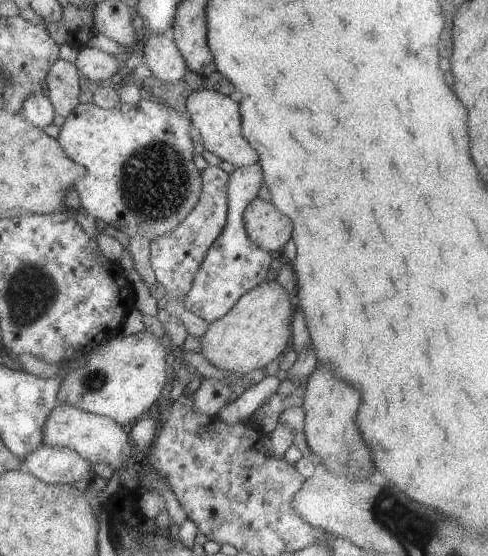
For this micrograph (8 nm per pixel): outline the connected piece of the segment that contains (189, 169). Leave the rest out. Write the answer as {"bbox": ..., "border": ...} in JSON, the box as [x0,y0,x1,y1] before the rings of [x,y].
{"bbox":[54,95,201,240],"border":[[[143,95],[142,99],[137,104],[123,104],[119,103],[118,106],[108,110],[102,110],[102,108],[96,108],[96,106],[89,104],[78,104],[74,106],[74,109],[68,116],[64,117],[64,122],[58,126],[58,134],[54,139],[56,144],[62,148],[64,156],[72,159],[73,161],[78,162],[79,166],[84,168],[84,175],[80,178],[74,180],[71,189],[76,191],[78,198],[80,199],[80,208],[79,211],[85,210],[87,214],[98,219],[111,226],[112,228],[117,229],[118,231],[124,233],[127,237],[134,236],[144,236],[149,240],[156,240],[158,236],[166,234],[168,230],[172,230],[196,204],[198,196],[200,195],[201,184],[200,184],[200,172],[194,166],[192,162],[193,157],[193,136],[189,130],[191,129],[190,122],[184,120],[181,114],[172,108],[166,108],[162,103],[159,103],[157,100],[147,100]]]}

